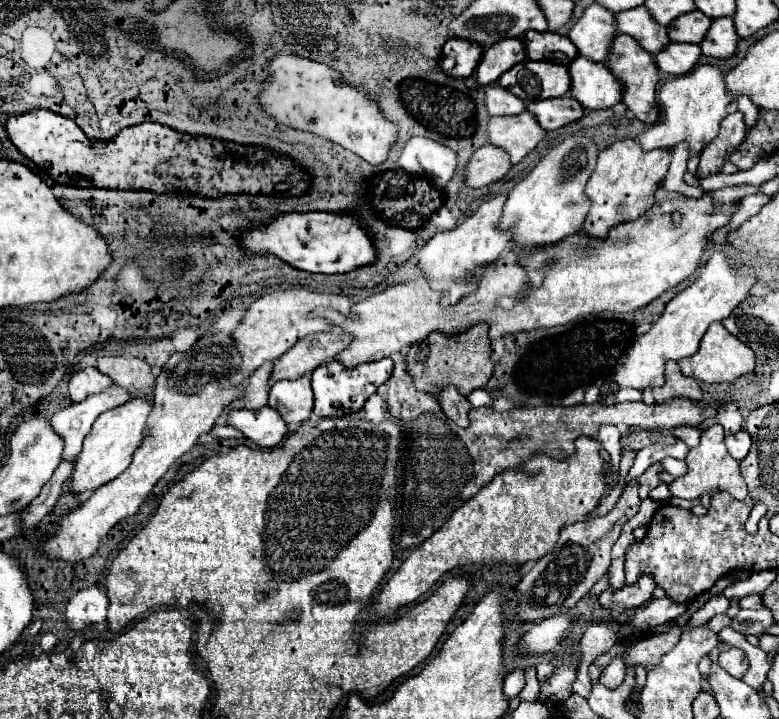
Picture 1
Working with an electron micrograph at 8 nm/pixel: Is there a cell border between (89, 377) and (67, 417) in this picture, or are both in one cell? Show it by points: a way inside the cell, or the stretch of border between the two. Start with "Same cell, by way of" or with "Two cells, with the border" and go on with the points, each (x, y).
Two cells, with the border (71, 403), (82, 402), (82, 400), (88, 399), (88, 396), (96, 395), (98, 392), (103, 392), (106, 388), (111, 387), (113, 383)

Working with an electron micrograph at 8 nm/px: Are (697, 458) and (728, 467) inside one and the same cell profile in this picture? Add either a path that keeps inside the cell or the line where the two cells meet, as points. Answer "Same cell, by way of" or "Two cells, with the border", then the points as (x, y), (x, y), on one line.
Same cell, by way of (713, 464)

